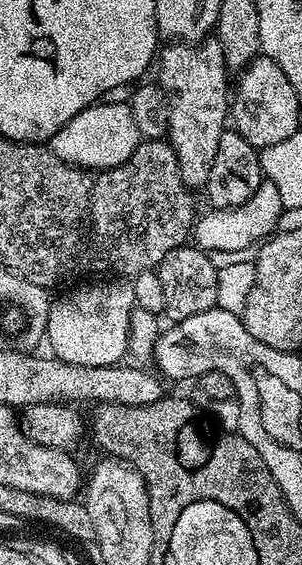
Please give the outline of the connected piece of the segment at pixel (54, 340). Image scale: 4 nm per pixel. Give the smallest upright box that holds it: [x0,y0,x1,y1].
[44,277,135,367]

